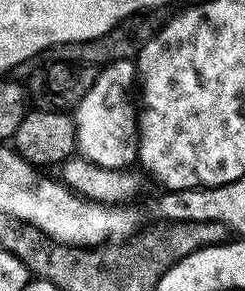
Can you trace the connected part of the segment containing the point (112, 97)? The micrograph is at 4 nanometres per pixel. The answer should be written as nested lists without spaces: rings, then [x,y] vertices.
[[[133,61],[113,62],[111,66],[101,67],[88,92],[78,101],[72,111],[72,117],[76,124],[76,136],[78,137],[77,153],[90,162],[100,164],[104,168],[130,168],[138,162],[138,120],[136,106],[130,103],[130,85],[136,82],[136,66]]]

